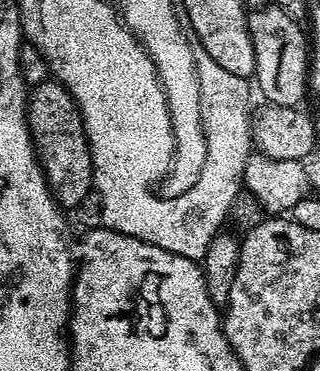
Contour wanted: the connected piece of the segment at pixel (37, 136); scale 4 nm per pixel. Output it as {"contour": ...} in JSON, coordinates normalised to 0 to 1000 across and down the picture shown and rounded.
{"contour":[[[175,213],[128,218],[88,243],[91,358],[103,367],[103,396],[141,464],[141,488],[166,518],[188,561],[225,569],[238,553],[253,553],[294,518],[291,431],[284,396],[266,361],[266,334],[241,272],[213,240]]]}

